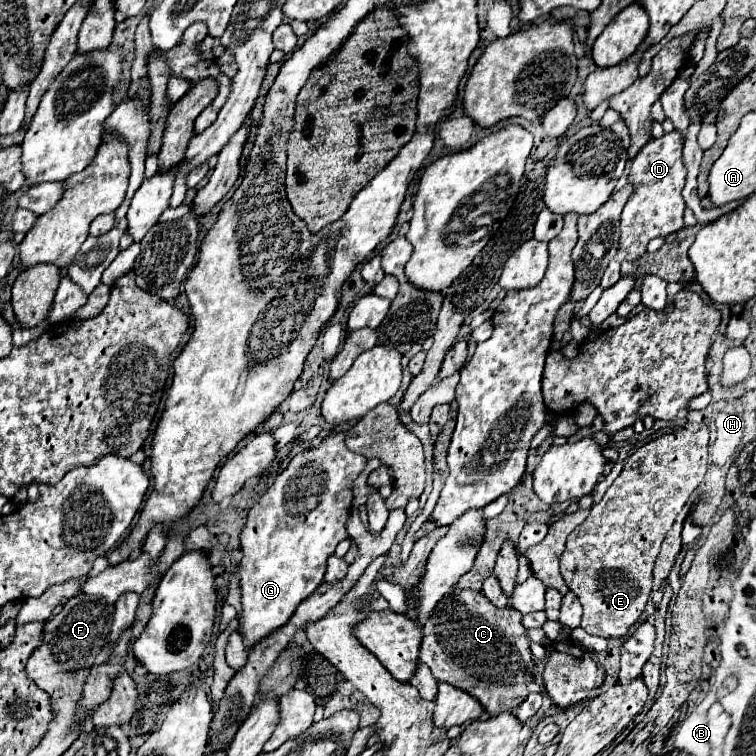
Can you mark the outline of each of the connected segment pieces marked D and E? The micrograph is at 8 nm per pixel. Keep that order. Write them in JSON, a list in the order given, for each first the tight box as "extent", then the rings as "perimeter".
[{"extent":[601,130,685,288],"perimeter":[[[673,130],[660,138],[651,140],[643,150],[631,160],[631,182],[635,186],[629,196],[623,214],[621,214],[621,232],[625,236],[619,238],[619,248],[615,258],[609,262],[601,286],[611,288],[619,278],[619,266],[623,262],[635,262],[647,252],[649,240],[657,236],[667,236],[683,228],[683,210],[685,202],[681,198],[681,190],[685,186],[685,168],[683,168],[684,136]]]},{"extent":[561,424,709,638],"perimeter":[[[701,424],[697,432],[683,426],[637,448],[601,502],[593,504],[585,522],[567,536],[561,576],[583,606],[585,632],[603,638],[625,636],[645,610],[661,542],[707,472],[707,442],[709,430]]]}]

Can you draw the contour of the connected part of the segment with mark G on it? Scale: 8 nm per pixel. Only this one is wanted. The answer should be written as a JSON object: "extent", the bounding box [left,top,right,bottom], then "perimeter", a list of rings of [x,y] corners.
{"extent":[239,434,367,648],"perimeter":[[[331,434],[317,448],[299,452],[247,514],[239,536],[243,552],[239,562],[243,604],[239,630],[245,648],[291,618],[297,604],[323,582],[325,562],[335,546],[349,536],[345,524],[353,502],[353,482],[365,470],[367,458],[347,450],[345,434]]]}

